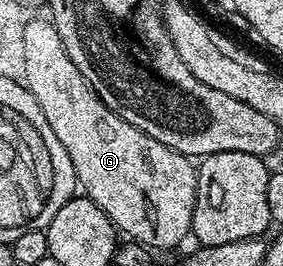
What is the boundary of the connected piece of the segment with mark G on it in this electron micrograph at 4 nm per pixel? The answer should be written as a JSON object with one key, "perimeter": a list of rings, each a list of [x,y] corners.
{"perimeter":[[[33,18],[27,30],[27,68],[31,78],[31,93],[41,106],[57,142],[65,146],[69,162],[73,162],[78,187],[87,199],[93,201],[115,225],[124,237],[146,248],[175,248],[183,239],[191,236],[191,223],[195,209],[195,191],[197,190],[197,168],[188,157],[174,152],[169,146],[149,138],[137,126],[125,122],[121,117],[105,107],[101,98],[87,85],[87,79],[73,66],[69,54],[63,45],[60,29],[55,29],[47,20]]]}

